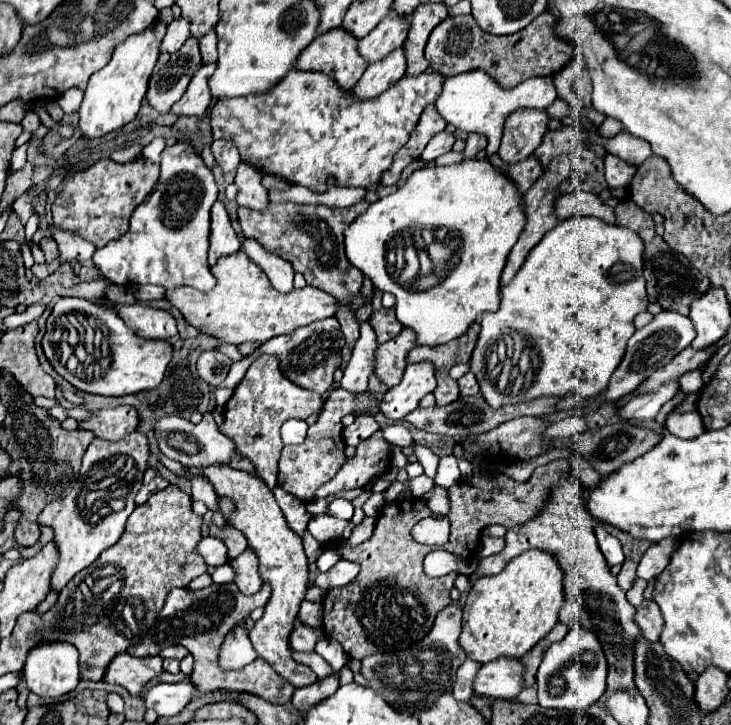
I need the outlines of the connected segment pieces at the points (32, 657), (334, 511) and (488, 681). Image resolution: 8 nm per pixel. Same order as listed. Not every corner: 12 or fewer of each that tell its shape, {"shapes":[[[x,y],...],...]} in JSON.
{"shapes":[[[67,642],[29,652],[23,674],[37,696],[59,700],[79,684]],[[333,500],[329,514],[341,520],[353,516],[349,500]],[[513,658],[493,660],[477,672],[477,696],[513,700],[525,666]]]}

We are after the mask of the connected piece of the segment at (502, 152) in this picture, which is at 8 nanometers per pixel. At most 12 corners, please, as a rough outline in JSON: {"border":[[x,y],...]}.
{"border":[[523,108],[505,120],[499,158],[515,164],[547,132],[545,110]]}

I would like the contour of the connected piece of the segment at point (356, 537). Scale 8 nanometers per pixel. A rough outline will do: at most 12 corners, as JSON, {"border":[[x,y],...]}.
{"border":[[376,517],[365,518],[347,543],[356,546],[373,534]]}

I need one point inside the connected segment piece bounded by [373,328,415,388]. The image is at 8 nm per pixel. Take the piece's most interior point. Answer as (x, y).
(390, 357)

